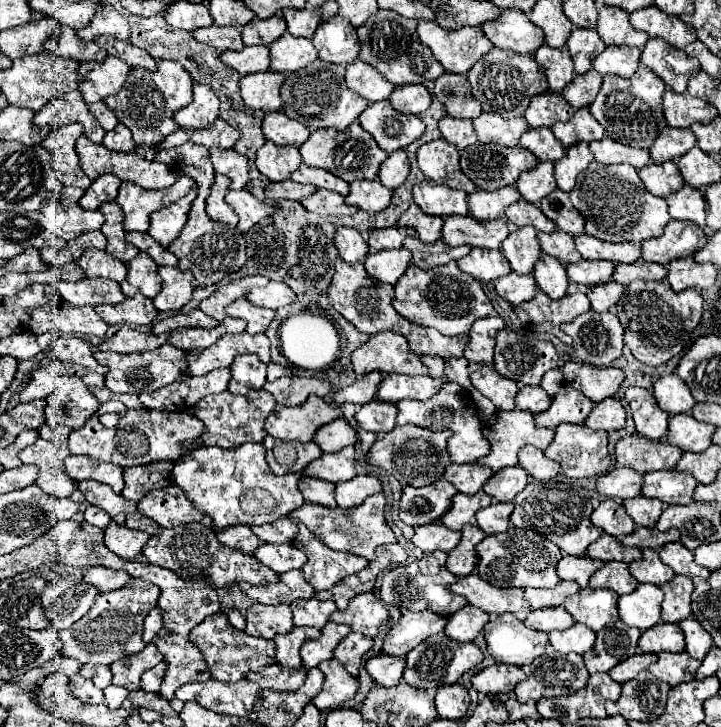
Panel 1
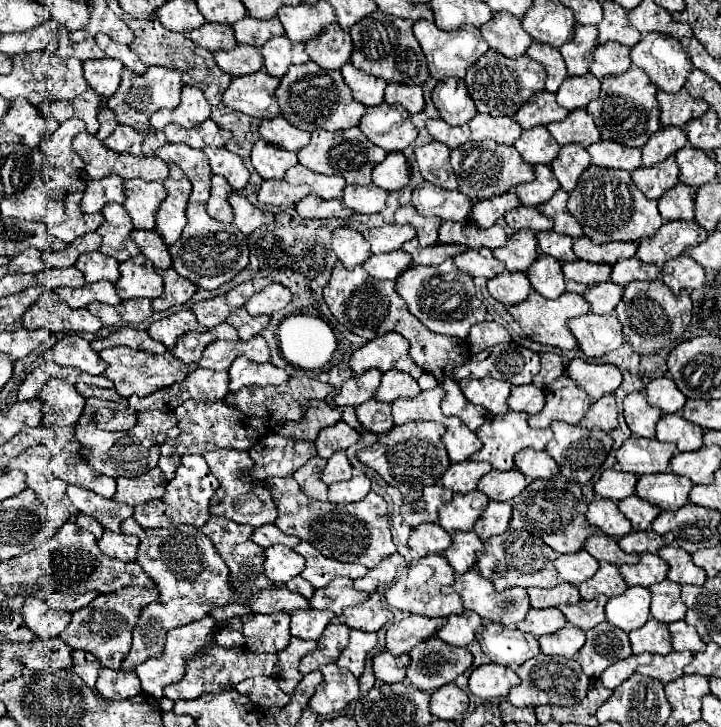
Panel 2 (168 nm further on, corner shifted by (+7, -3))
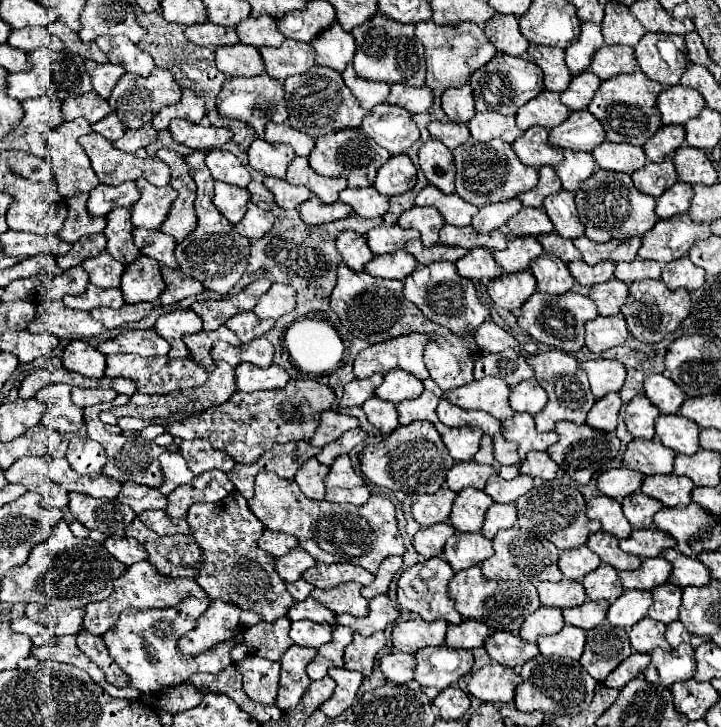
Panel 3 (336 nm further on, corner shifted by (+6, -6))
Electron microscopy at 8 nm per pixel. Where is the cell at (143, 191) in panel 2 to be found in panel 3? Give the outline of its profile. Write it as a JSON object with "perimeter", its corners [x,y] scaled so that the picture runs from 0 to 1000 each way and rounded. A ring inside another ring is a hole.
{"perimeter":[[[200,246],[189,249],[194,260],[194,274],[183,282],[183,309],[200,315],[219,315],[230,301],[239,276],[244,274],[244,263],[236,254],[214,257]]]}

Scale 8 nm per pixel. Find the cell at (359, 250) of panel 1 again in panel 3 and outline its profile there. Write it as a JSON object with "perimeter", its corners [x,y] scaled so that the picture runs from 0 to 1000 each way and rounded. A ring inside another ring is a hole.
{"perimeter":[[[474,318],[466,326],[466,340],[488,373],[505,373],[505,365],[519,354],[516,343],[508,337],[508,329],[491,318]]]}

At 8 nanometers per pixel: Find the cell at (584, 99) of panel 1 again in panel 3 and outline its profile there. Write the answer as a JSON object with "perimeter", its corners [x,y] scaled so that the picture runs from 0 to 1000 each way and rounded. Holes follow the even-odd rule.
{"perimeter":[[[810,98],[810,100],[793,106],[791,120],[782,128],[777,128],[777,139],[791,153],[813,150],[824,133],[824,128],[829,125],[829,120],[832,120],[832,109],[824,100]]]}

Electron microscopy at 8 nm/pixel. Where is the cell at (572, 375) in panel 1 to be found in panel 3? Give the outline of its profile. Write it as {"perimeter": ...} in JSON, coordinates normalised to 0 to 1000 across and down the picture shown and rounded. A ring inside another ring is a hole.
{"perimeter":[[[827,494],[827,497],[807,497],[804,505],[813,510],[818,535],[827,549],[838,546],[840,541],[860,538],[865,521],[868,521],[868,508],[857,497],[846,494]]]}

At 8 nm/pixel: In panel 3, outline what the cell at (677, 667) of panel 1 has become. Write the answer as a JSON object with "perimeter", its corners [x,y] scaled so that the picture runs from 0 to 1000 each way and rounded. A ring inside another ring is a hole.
{"perimeter":[[[949,884],[932,895],[910,893],[902,898],[904,912],[893,920],[893,931],[910,942],[929,945],[938,937],[951,937],[963,928],[963,893]]]}

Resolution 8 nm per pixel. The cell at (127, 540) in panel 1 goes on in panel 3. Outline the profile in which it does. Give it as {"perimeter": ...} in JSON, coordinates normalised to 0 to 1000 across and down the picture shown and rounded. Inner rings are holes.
{"perimeter":[[[155,736],[144,744],[144,752],[172,777],[186,777],[191,772],[200,772],[205,766],[202,755],[189,744],[189,741],[178,741],[178,739],[164,739]]]}

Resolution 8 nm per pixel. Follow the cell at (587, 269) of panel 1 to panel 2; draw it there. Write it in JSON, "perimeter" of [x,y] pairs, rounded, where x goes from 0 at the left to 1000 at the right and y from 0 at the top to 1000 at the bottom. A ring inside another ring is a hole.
{"perimeter":[[[798,358],[798,360],[781,363],[781,377],[784,377],[786,385],[798,385],[798,388],[806,388],[806,391],[820,393],[820,391],[831,391],[831,388],[845,385],[847,366]]]}

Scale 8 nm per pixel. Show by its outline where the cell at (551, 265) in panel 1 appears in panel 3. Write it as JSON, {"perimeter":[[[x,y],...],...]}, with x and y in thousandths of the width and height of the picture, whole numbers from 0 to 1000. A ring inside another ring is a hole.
{"perimeter":[[[752,348],[743,359],[738,359],[735,373],[743,381],[746,400],[760,406],[782,406],[796,392],[796,381],[791,378],[785,362],[760,348]]]}

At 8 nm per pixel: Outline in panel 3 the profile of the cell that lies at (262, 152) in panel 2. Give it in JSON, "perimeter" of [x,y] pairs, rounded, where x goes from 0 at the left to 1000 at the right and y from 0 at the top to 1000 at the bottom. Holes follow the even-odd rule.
{"perimeter":[[[366,191],[350,194],[344,205],[344,227],[366,241],[377,241],[386,246],[397,243],[399,227],[408,219],[408,208],[399,199],[391,197],[372,197]]]}

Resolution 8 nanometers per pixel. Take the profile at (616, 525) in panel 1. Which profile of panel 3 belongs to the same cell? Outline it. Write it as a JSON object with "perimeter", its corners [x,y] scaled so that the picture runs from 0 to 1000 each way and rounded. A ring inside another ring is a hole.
{"perimeter":[[[827,684],[821,689],[816,689],[816,700],[813,700],[816,714],[827,714],[835,719],[835,728],[852,739],[868,741],[877,733],[877,722],[871,719],[871,714],[863,706],[863,697],[857,689],[852,689],[849,684]]]}

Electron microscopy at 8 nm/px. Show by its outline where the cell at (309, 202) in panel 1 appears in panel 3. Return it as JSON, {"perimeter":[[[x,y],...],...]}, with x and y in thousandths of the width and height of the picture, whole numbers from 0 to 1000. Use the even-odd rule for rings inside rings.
{"perimeter":[[[438,268],[430,271],[427,276],[422,276],[422,282],[416,282],[416,298],[427,309],[458,307],[458,304],[466,304],[466,301],[477,301],[483,296],[488,296],[488,285],[485,282],[477,282],[474,276],[452,282]]]}

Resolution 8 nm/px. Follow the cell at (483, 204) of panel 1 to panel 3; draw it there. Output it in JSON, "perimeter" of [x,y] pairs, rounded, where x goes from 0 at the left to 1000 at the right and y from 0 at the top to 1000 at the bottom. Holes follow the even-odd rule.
{"perimeter":[[[713,271],[713,274],[705,274],[699,279],[688,279],[688,282],[671,282],[663,296],[657,298],[655,304],[655,312],[663,318],[663,320],[680,320],[696,309],[702,309],[702,304],[718,293],[721,287],[721,276]]]}

